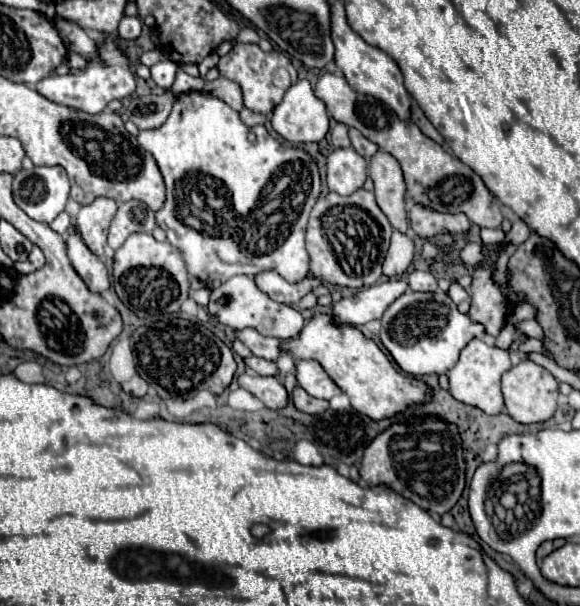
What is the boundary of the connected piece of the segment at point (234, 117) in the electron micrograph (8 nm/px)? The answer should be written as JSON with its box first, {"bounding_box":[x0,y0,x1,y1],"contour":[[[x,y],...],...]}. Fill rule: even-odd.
{"bounding_box":[137,92,321,284],"contour":[[[205,92],[179,94],[165,124],[153,130],[141,130],[137,140],[153,154],[165,178],[167,200],[165,206],[155,212],[157,224],[167,232],[169,244],[181,252],[191,278],[207,284],[213,280],[225,282],[237,274],[255,276],[263,270],[275,270],[287,282],[301,282],[309,276],[305,228],[309,212],[321,194],[321,176],[315,160],[305,150],[281,144],[265,126],[245,126],[237,110]],[[249,132],[255,134],[255,142],[249,142]],[[185,174],[199,174],[197,186],[203,186],[203,194],[177,196],[177,182],[181,182]],[[217,180],[225,182],[225,188],[231,194],[233,212],[251,222],[251,246],[247,248],[239,236],[221,234],[221,238],[209,238],[209,234],[197,234],[197,230],[189,230],[189,226],[177,219],[183,216],[181,208],[183,202],[187,202],[187,196],[211,196],[207,194],[209,190],[215,196],[213,188],[221,186]],[[267,182],[269,190],[263,190]],[[275,196],[283,198],[283,206],[265,206]],[[173,206],[177,206],[177,214],[173,214]]]}

